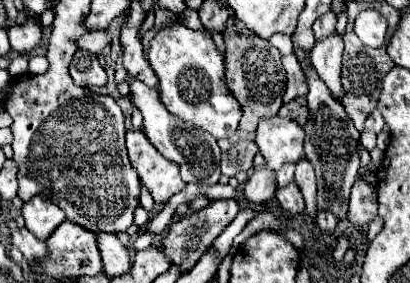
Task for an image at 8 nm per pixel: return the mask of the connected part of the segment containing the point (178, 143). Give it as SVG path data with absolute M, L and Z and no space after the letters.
M142 81L130 83L130 93L134 105L144 115L144 133L152 141L152 145L170 161L178 163L182 169L184 183L198 183L198 185L214 185L220 177L220 147L216 145L216 139L210 133L204 133L202 129L196 129L194 125L188 125L186 121L180 121L178 117L172 117L168 109L164 109L158 91L148 89Z

